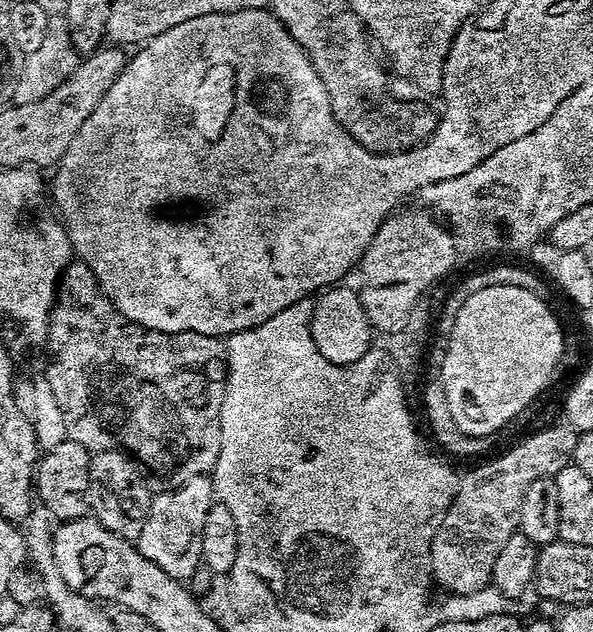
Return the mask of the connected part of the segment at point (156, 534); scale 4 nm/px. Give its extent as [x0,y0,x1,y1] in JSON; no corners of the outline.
[137,475,213,578]

